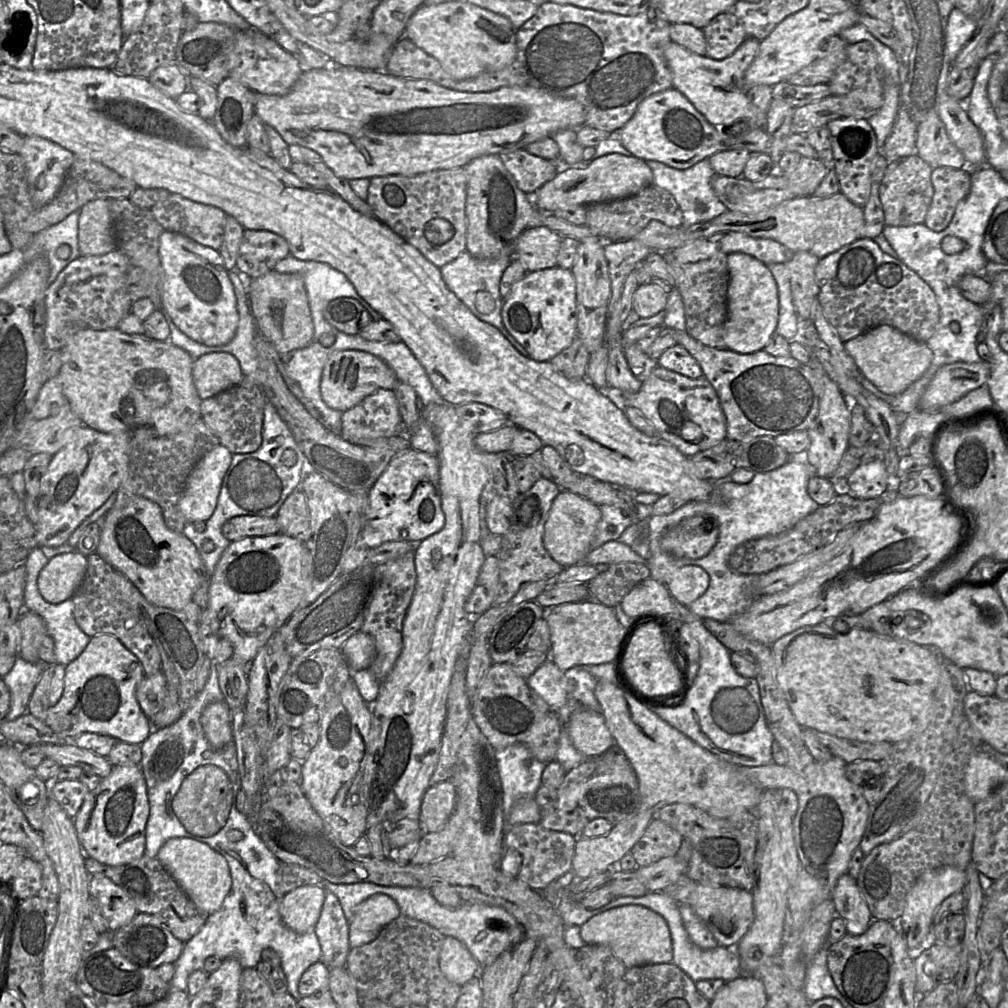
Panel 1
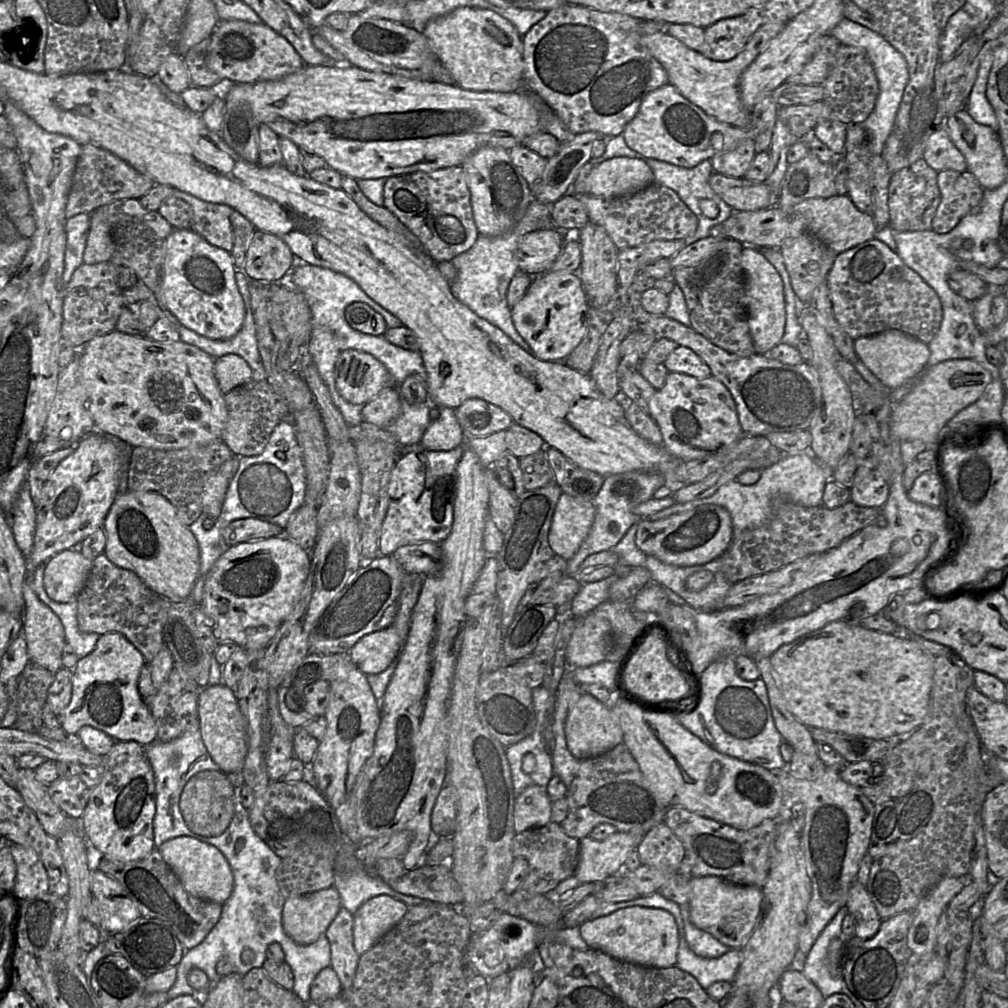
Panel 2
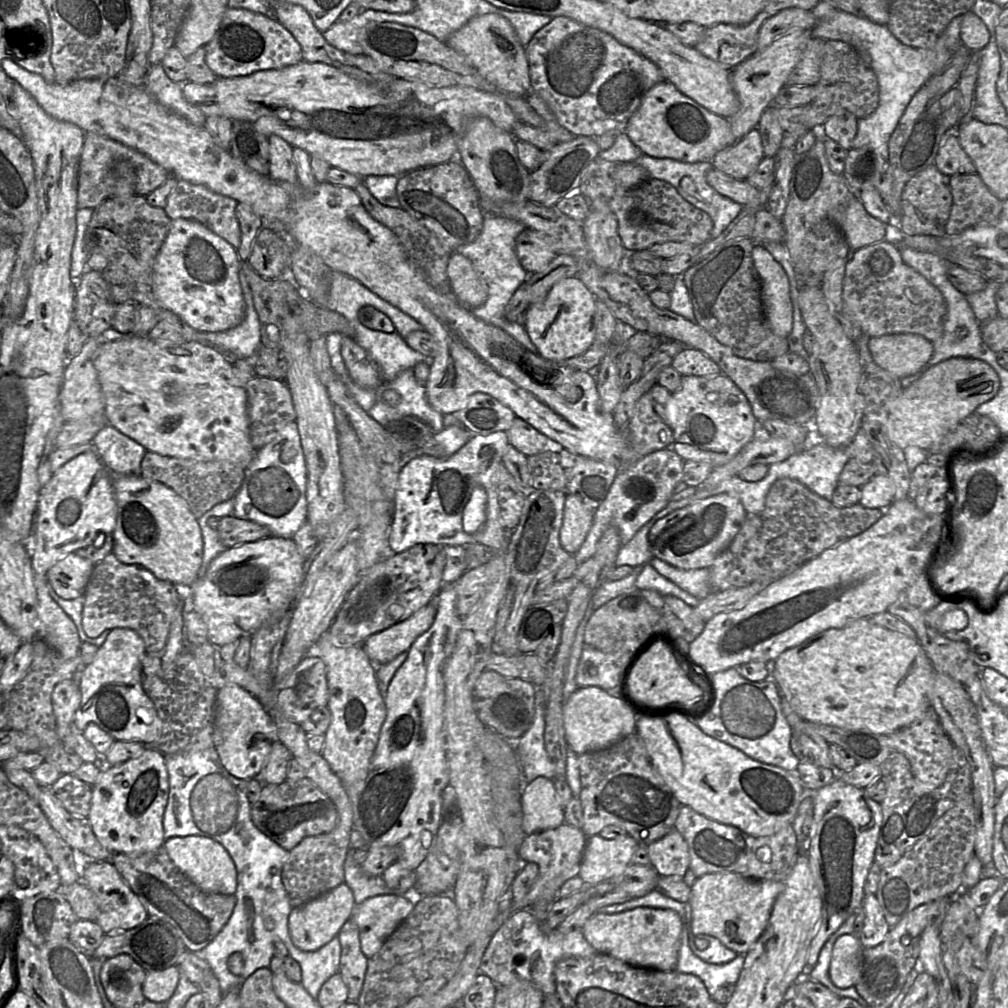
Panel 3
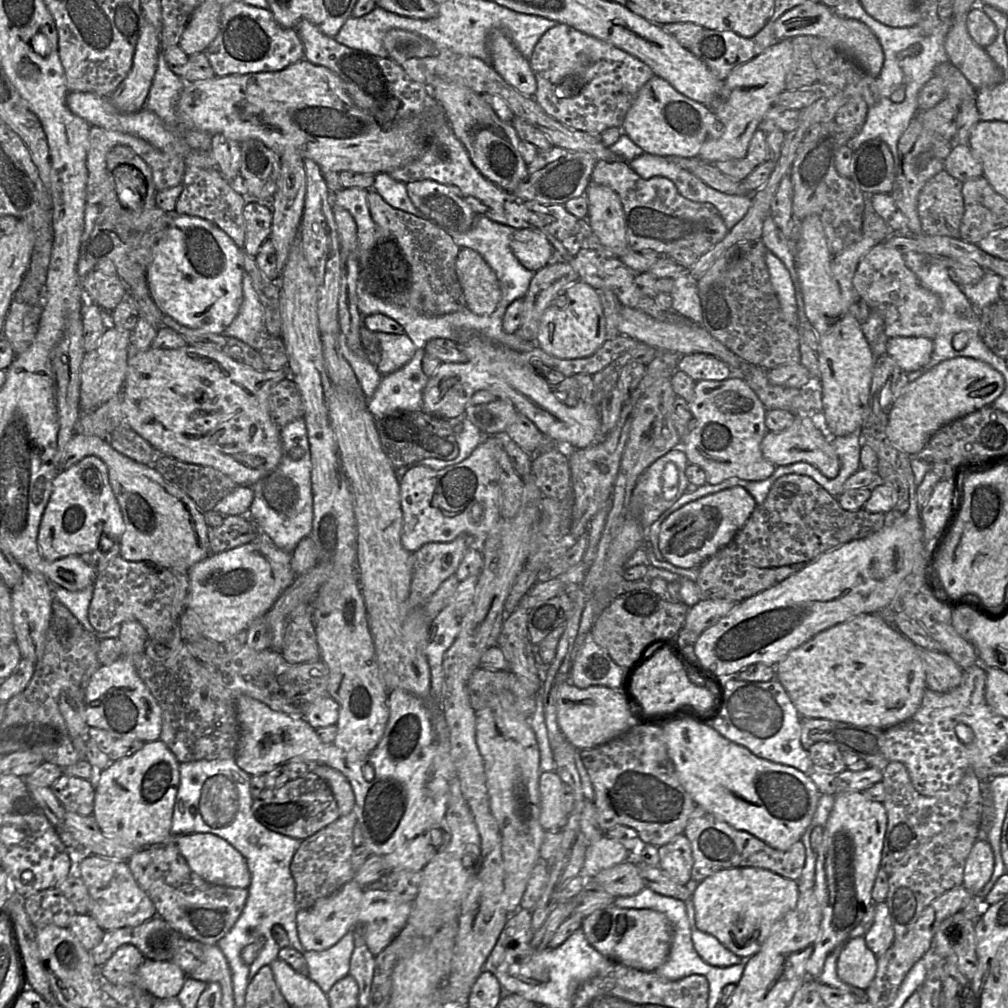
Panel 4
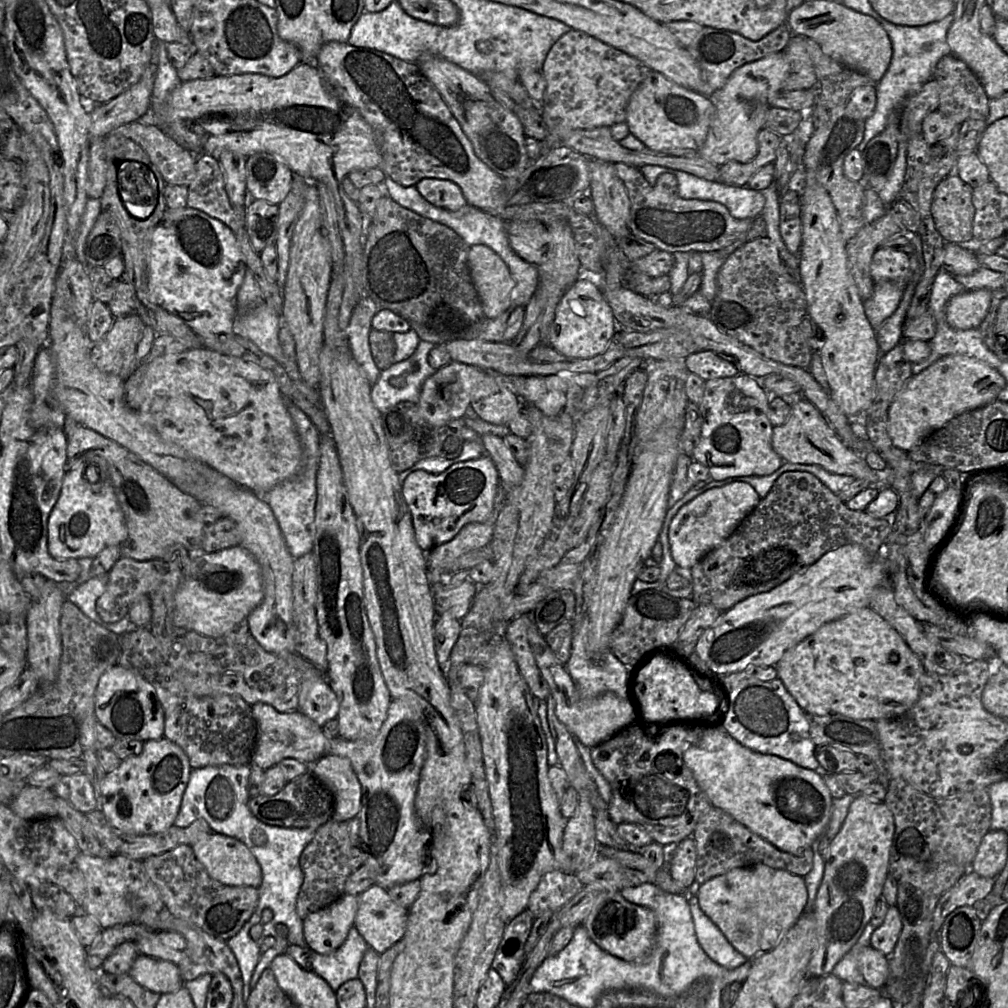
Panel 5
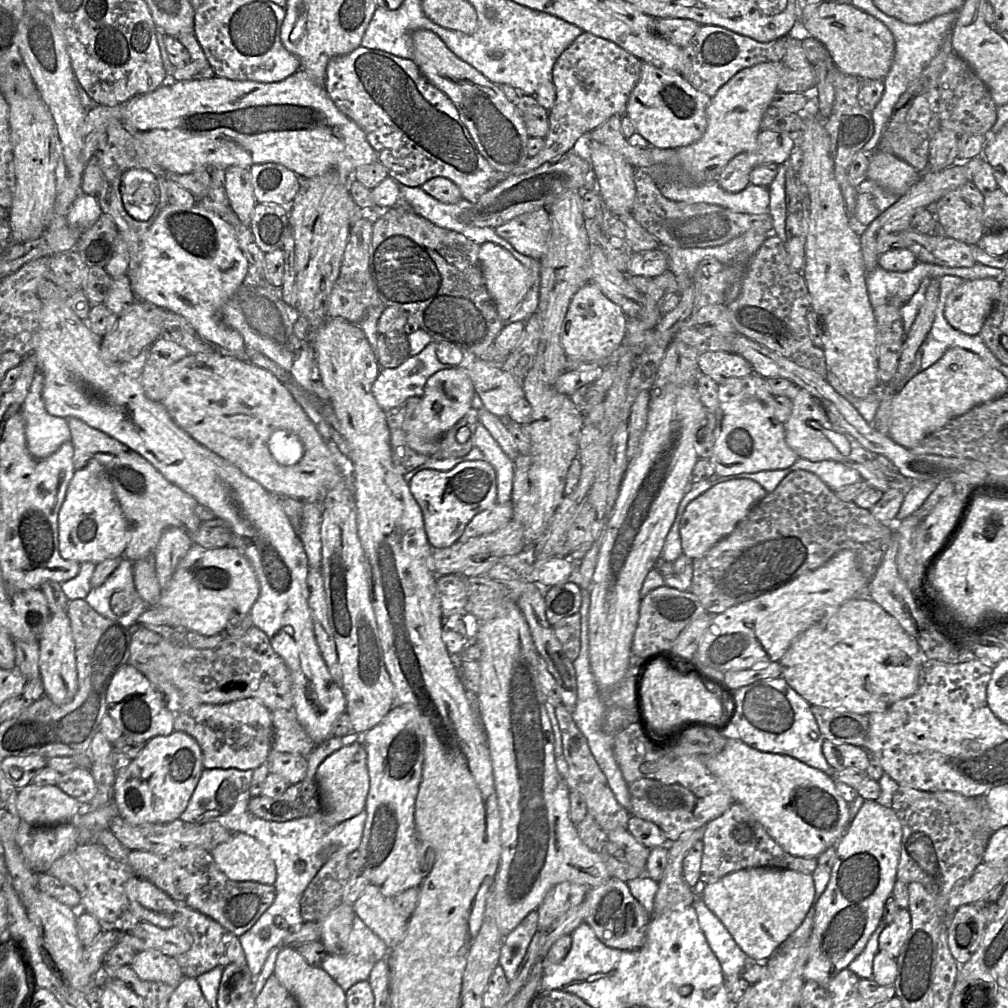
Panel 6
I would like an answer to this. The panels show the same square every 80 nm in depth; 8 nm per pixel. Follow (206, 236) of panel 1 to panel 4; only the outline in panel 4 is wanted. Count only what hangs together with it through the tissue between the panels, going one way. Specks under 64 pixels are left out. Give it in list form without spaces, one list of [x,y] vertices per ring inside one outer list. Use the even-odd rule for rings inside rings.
[[[186,169],[182,187],[174,214],[196,216],[215,224],[243,249],[246,231],[243,208],[249,198],[236,192],[218,169]]]

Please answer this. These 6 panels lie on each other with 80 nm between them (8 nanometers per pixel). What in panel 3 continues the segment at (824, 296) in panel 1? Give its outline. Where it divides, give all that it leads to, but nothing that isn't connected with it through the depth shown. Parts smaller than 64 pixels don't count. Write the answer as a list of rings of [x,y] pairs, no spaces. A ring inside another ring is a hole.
[[[880,241],[852,251],[843,280],[843,313],[870,338],[911,333],[931,342],[940,338],[946,318],[941,292],[920,273],[906,265],[900,247]]]

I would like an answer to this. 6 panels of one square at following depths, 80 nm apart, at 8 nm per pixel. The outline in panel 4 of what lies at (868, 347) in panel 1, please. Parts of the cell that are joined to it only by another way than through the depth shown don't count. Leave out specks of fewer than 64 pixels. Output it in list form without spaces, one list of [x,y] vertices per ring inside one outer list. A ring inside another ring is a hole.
[[[891,337],[886,353],[907,373],[924,368],[931,360],[934,340],[926,337]]]

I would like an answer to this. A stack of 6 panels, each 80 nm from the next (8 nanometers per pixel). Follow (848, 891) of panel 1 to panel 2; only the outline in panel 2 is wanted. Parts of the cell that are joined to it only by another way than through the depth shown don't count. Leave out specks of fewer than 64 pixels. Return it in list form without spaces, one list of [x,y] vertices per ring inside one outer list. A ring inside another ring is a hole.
[[[858,882],[851,885],[845,908],[855,919],[854,937],[867,940],[877,934],[883,920],[865,886]]]

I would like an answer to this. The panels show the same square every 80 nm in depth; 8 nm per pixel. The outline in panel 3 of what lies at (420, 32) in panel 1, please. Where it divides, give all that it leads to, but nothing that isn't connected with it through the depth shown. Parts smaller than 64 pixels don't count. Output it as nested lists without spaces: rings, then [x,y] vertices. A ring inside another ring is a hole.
[[[485,14],[472,18],[449,36],[446,44],[478,70],[501,92],[525,97],[531,92],[529,64],[525,47],[520,43],[512,25],[498,14]]]

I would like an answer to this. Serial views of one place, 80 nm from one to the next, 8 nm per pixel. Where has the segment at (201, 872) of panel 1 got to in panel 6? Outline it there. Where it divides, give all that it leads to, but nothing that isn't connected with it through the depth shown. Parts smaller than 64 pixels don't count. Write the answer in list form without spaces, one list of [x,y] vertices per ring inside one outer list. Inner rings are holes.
[[[234,833],[226,842],[216,846],[211,855],[218,868],[230,879],[237,882],[253,881],[274,885],[277,871],[267,848],[254,837],[244,833]]]

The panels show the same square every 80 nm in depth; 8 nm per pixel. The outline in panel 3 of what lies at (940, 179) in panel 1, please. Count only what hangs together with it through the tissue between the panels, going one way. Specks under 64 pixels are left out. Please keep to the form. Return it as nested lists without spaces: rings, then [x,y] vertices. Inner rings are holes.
[[[977,173],[951,175],[949,187],[953,203],[945,226],[946,235],[956,235],[979,225],[990,225],[1000,217],[1004,201],[990,191]]]

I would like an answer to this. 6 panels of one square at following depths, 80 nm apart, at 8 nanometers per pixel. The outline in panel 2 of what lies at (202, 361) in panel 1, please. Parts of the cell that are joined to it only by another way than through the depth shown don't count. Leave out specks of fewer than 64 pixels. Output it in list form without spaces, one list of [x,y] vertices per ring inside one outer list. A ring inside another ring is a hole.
[[[226,354],[215,358],[215,375],[221,391],[226,394],[251,381],[253,371],[239,355]]]

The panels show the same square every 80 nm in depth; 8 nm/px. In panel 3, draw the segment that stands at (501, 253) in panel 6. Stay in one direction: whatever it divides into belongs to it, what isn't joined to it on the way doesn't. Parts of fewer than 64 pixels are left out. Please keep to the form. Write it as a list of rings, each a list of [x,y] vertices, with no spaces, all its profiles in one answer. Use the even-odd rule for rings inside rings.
[[[453,253],[448,261],[447,275],[452,293],[466,307],[482,306],[488,299],[488,285],[467,257]]]

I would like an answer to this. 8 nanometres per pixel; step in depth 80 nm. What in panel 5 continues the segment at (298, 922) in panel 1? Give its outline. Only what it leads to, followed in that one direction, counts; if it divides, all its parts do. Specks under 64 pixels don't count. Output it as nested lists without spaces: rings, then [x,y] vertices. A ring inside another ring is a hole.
[[[344,893],[330,905],[303,919],[305,944],[313,952],[330,954],[346,940],[358,909],[358,897]]]

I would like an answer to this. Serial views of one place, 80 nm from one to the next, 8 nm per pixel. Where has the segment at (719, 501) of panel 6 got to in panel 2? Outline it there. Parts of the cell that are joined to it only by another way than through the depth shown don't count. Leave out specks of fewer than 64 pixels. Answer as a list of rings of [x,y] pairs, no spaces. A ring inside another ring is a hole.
[[[716,504],[695,508],[658,521],[641,519],[636,532],[637,547],[647,556],[678,567],[702,565],[720,557],[731,545],[733,526],[729,511]]]

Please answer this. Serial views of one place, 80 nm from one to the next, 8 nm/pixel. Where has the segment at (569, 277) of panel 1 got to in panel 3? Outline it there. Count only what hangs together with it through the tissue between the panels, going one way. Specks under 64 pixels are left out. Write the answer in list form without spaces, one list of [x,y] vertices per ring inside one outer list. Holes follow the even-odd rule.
[[[577,277],[557,282],[539,303],[530,305],[524,313],[523,326],[537,348],[537,354],[548,362],[558,363],[588,351],[595,337],[597,299]]]

